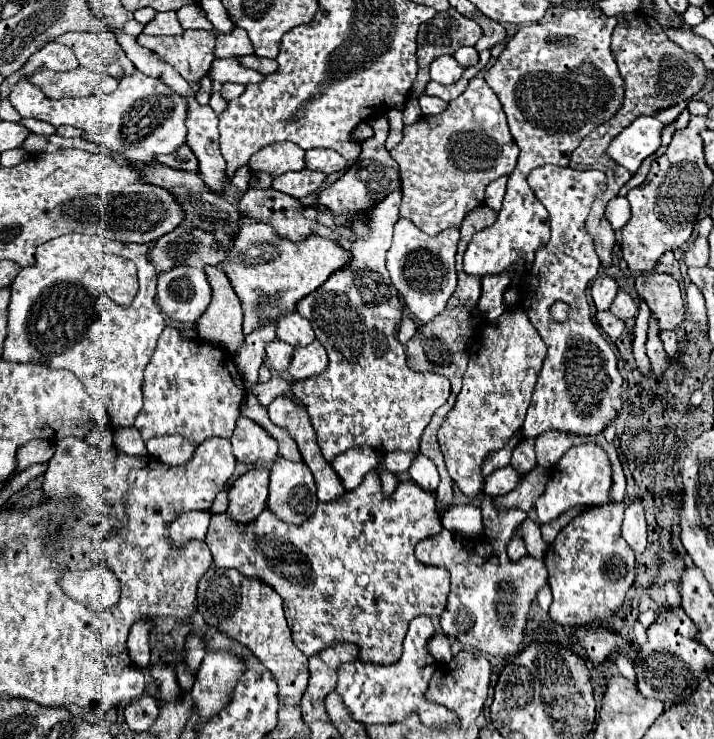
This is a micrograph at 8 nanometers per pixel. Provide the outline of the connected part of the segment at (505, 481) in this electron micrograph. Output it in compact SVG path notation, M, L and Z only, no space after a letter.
M510 465L496 469L494 473L490 473L484 481L484 493L486 495L506 495L510 493L520 481L520 473L514 471Z

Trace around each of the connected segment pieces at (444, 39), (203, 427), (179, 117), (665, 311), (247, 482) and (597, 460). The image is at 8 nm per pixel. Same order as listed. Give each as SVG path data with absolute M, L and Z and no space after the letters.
M444 11L434 15L430 21L420 25L418 31L418 77L412 85L416 95L424 93L428 77L428 67L434 59L444 53L456 53L462 45L474 45L482 37L482 29L476 21L460 15L458 11Z
M168 325L144 369L144 407L138 413L134 427L142 439L160 437L162 433L184 433L190 441L210 437L230 438L240 405L244 401L244 383L232 361L232 355L220 347L206 345L200 339L182 339L178 329Z
M56 41L48 43L36 51L20 69L20 81L14 85L8 97L10 103L22 117L34 117L52 125L72 125L76 129L82 129L82 139L102 145L110 149L110 153L118 153L118 157L126 157L126 161L136 165L152 163L158 155L174 153L174 149L186 143L186 101L158 79L146 77L140 71L120 79L118 89L112 95L90 95L84 99L48 99L42 89L28 81L28 77L40 69L60 73L74 67L78 67L78 61L68 47Z
M640 273L636 291L660 319L660 329L674 329L684 319L684 305L678 281L666 273Z
M254 467L240 475L228 491L228 513L240 523L254 521L266 507L270 471L266 467Z
M586 443L572 447L550 471L546 491L536 499L536 513L540 523L556 519L560 513L578 505L606 505L610 503L612 489L612 467L606 451L598 443Z

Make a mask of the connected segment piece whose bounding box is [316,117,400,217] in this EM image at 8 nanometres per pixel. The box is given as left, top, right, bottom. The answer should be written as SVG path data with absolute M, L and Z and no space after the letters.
M376 117L376 119L370 121L370 125L374 127L374 137L370 137L370 139L366 139L362 143L362 153L360 153L358 161L344 173L344 177L340 177L336 183L332 183L332 187L326 187L318 195L316 205L328 207L334 215L346 215L346 217L350 217L354 213L366 211L376 201L384 199L388 193L400 189L398 163L390 157L388 149L384 147L384 141L388 137L388 121L386 121L386 117Z

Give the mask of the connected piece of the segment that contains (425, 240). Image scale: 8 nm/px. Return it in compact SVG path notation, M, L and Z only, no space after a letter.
M400 217L394 225L394 241L388 251L388 273L396 291L404 297L408 309L422 323L432 321L448 303L456 289L454 255L458 245L458 229L446 229L434 237L422 233L412 221Z

